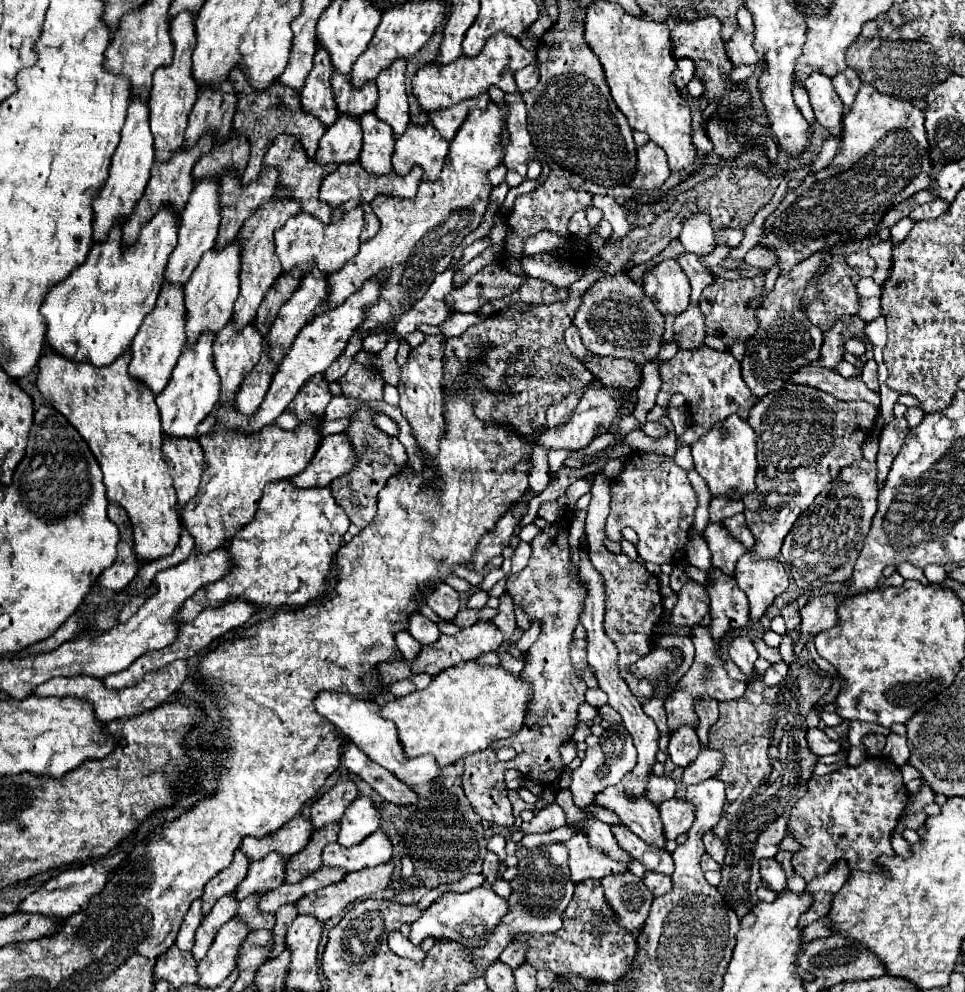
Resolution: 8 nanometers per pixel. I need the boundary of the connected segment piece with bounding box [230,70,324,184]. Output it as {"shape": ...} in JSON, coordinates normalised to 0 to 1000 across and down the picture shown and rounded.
{"shape":[[[240,71],[238,81],[242,85],[242,93],[245,93],[245,99],[247,99],[245,115],[242,115],[242,121],[240,121],[240,131],[245,135],[253,135],[257,139],[257,143],[259,143],[259,161],[257,161],[255,173],[251,177],[251,185],[261,185],[261,181],[265,181],[265,177],[269,175],[276,151],[282,147],[282,143],[290,135],[296,135],[296,137],[303,135],[315,147],[317,157],[325,159],[327,149],[330,149],[330,141],[336,135],[336,127],[323,115],[315,115],[313,113],[313,109],[311,109],[311,97],[309,97],[307,91],[303,91],[298,87],[290,87],[286,83],[286,85],[282,85],[278,89],[278,93],[276,91],[269,93],[269,91],[263,91],[255,83],[255,77],[247,75],[245,71]]]}

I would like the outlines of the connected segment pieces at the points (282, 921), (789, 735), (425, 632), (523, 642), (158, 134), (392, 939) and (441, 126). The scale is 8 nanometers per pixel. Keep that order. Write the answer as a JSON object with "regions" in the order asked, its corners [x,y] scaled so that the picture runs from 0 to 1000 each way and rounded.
{"regions":[[[[298,911],[298,913],[290,915],[290,919],[286,919],[286,925],[288,925],[288,929],[286,929],[286,933],[284,933],[286,954],[284,954],[284,958],[282,958],[282,966],[294,958],[294,942],[296,942],[296,938],[298,938],[298,931],[303,931],[303,927],[305,927],[309,921],[311,921],[311,919],[309,919],[307,911]]],[[[854,599],[854,601],[839,603],[829,613],[831,643],[827,649],[823,649],[823,659],[827,665],[823,669],[819,669],[819,679],[812,685],[812,690],[800,692],[800,694],[792,692],[790,688],[775,690],[769,704],[746,708],[746,724],[742,726],[742,730],[736,732],[734,754],[750,758],[750,774],[742,780],[742,784],[752,790],[750,819],[748,819],[746,829],[738,835],[738,839],[750,849],[750,853],[754,857],[752,859],[752,873],[748,875],[748,889],[744,891],[744,897],[750,903],[750,907],[754,909],[754,913],[767,925],[771,921],[775,921],[781,915],[781,911],[785,909],[785,903],[783,903],[783,895],[788,891],[785,867],[804,863],[806,853],[815,843],[819,817],[823,815],[825,806],[829,806],[829,802],[833,802],[833,798],[837,794],[837,786],[841,784],[844,772],[848,770],[848,762],[844,762],[839,758],[837,748],[835,748],[835,736],[837,736],[835,734],[835,720],[858,698],[862,683],[852,683],[844,677],[848,671],[841,667],[833,649],[835,649],[837,641],[846,641],[848,637],[858,635],[858,633],[868,629],[866,613],[868,613],[866,599]]],[[[429,617],[423,625],[423,637],[437,649],[437,651],[444,651],[444,649],[450,649],[454,643],[456,643],[456,635],[450,627],[446,627],[441,621],[437,621],[435,617]]],[[[551,627],[549,629],[549,633],[543,637],[543,641],[537,645],[537,655],[539,657],[547,657],[547,653],[555,647],[555,643],[558,643],[558,639],[560,639],[560,633],[562,633],[562,627]]],[[[187,12],[178,24],[178,44],[180,44],[180,56],[178,65],[164,69],[160,73],[160,85],[158,85],[158,97],[153,101],[155,109],[155,131],[160,137],[160,161],[174,161],[174,153],[178,149],[189,149],[191,143],[191,131],[195,123],[195,115],[203,103],[205,85],[199,79],[199,50],[203,44],[203,32],[201,32],[201,16],[197,12]]],[[[406,940],[402,944],[402,956],[417,966],[425,966],[425,968],[431,968],[431,970],[439,968],[439,960],[433,954],[429,954],[423,946],[419,946],[415,940]]],[[[499,95],[499,97],[495,97],[495,99],[481,101],[481,103],[473,105],[470,109],[462,109],[462,111],[448,113],[448,115],[446,115],[448,127],[452,127],[452,131],[456,133],[456,137],[458,137],[462,143],[468,143],[468,139],[473,137],[473,131],[477,131],[477,127],[481,125],[487,109],[502,111],[502,109],[506,107],[506,103],[508,103],[506,95]]]]}

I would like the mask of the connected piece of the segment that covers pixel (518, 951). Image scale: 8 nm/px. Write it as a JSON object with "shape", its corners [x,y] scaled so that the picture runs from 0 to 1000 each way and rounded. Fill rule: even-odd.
{"shape":[[[531,950],[526,952],[526,956],[518,962],[518,970],[522,970],[524,974],[528,974],[528,978],[535,978],[537,974],[543,972],[543,962],[545,962],[545,952],[539,950]]]}

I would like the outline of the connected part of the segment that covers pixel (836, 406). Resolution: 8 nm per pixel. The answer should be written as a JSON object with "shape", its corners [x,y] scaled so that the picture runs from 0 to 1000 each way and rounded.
{"shape":[[[812,387],[812,391],[788,401],[775,423],[785,448],[785,492],[771,502],[773,528],[783,542],[779,556],[792,563],[808,558],[810,544],[827,520],[850,496],[860,492],[870,472],[895,462],[891,450],[902,438],[906,421],[908,409],[895,403],[873,405],[848,391],[829,387]]]}

